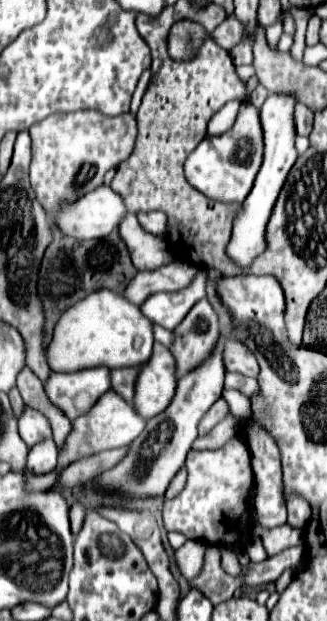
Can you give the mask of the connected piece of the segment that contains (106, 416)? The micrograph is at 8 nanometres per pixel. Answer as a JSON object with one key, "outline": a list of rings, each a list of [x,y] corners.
{"outline":[[[113,390],[105,392],[97,400],[97,404],[85,416],[79,416],[77,420],[71,422],[69,440],[59,448],[57,472],[67,468],[69,464],[73,464],[79,458],[87,458],[87,456],[93,456],[93,454],[103,452],[103,450],[113,450],[113,448],[129,446],[143,432],[143,428],[145,428],[145,418],[141,418],[129,402],[125,402]]]}

